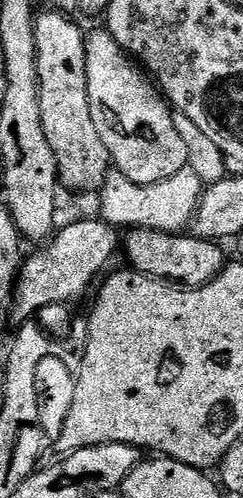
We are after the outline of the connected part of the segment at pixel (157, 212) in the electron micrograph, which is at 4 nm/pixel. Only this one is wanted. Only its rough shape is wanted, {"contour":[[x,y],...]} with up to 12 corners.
{"contour":[[190,168],[138,186],[112,169],[98,191],[116,228],[192,225],[203,181]]}

